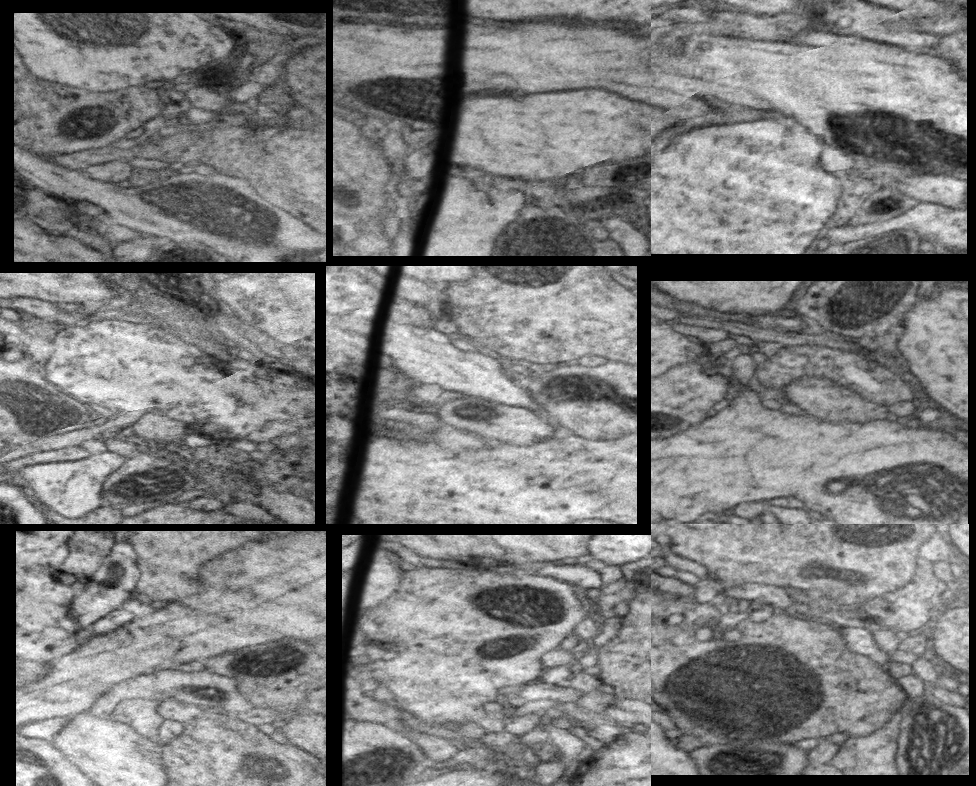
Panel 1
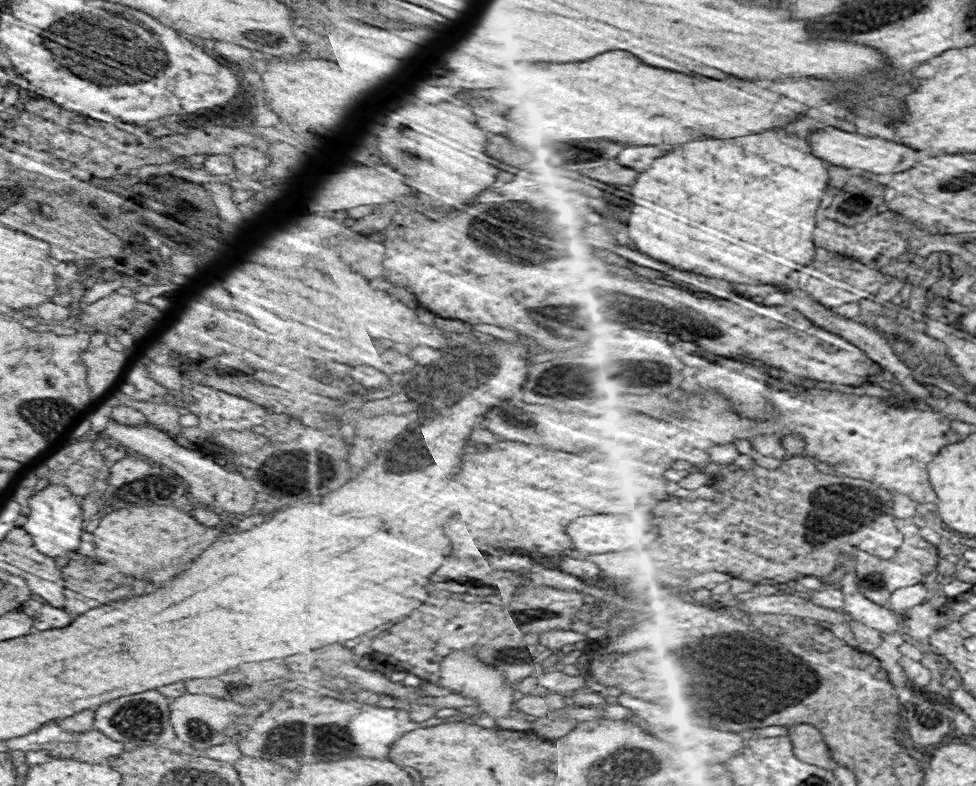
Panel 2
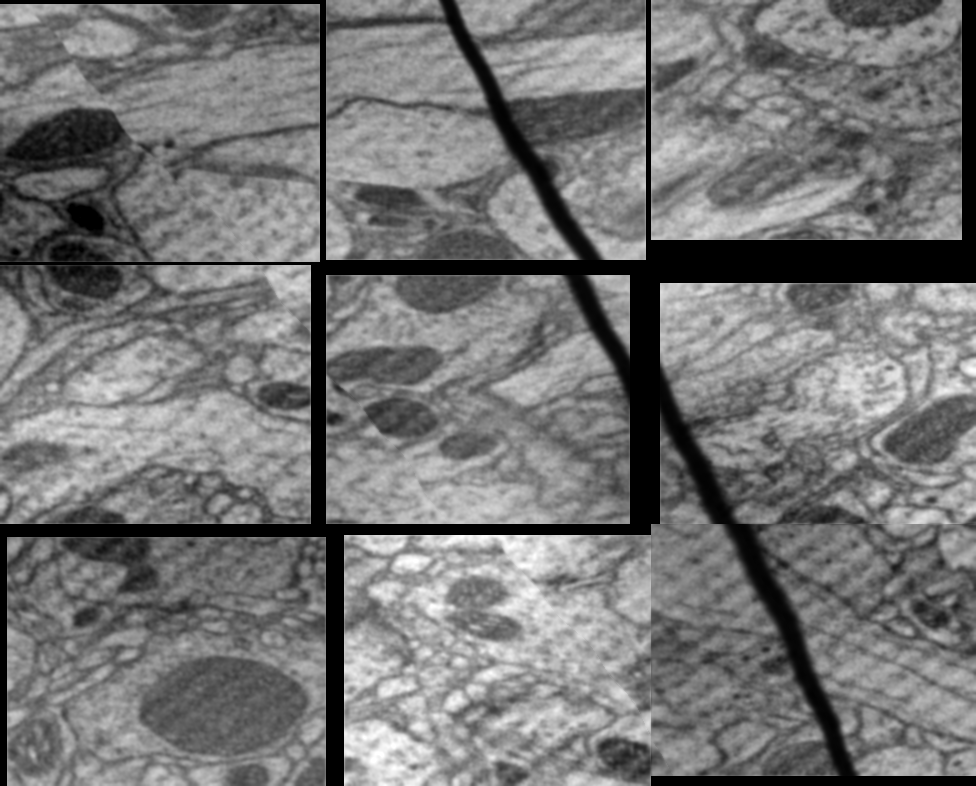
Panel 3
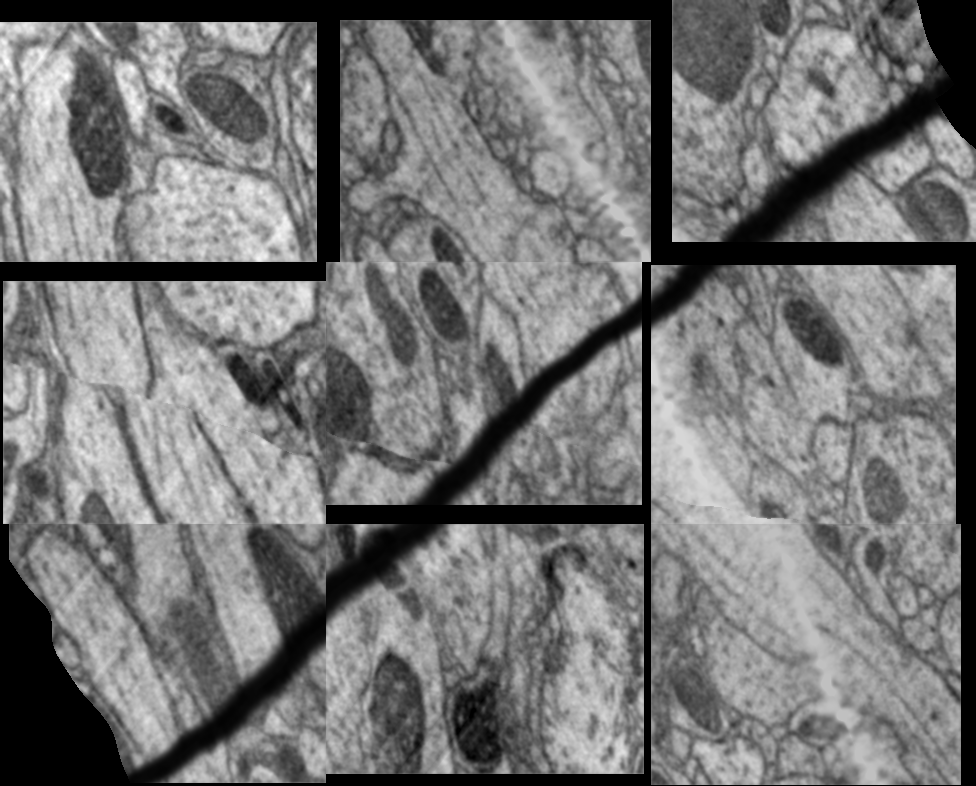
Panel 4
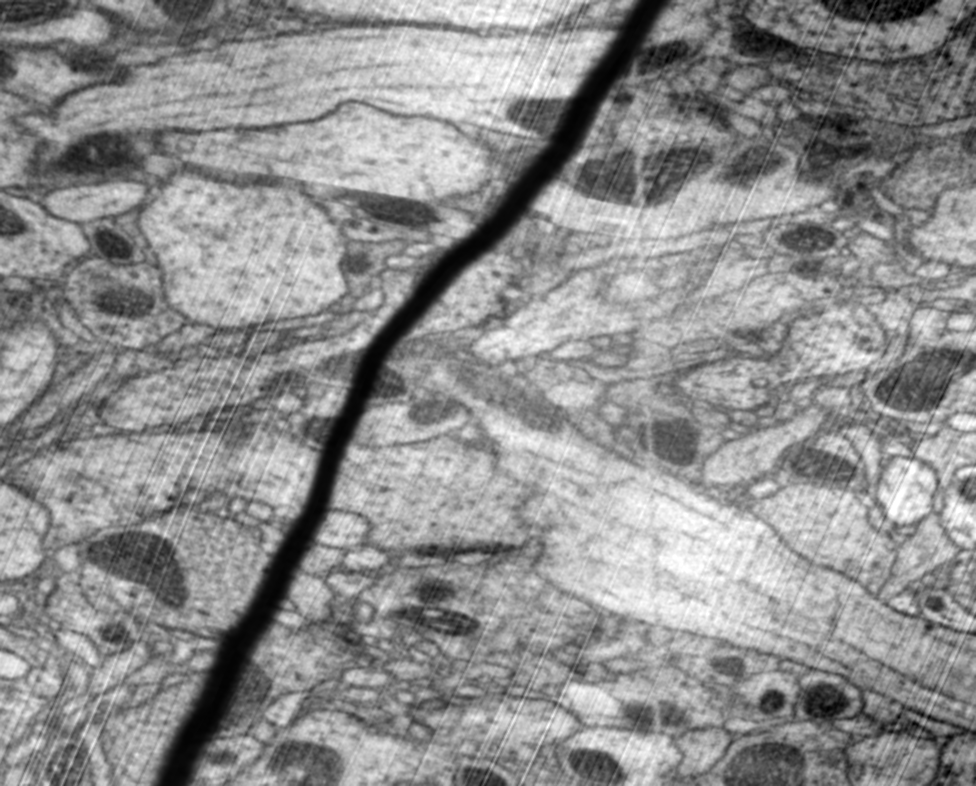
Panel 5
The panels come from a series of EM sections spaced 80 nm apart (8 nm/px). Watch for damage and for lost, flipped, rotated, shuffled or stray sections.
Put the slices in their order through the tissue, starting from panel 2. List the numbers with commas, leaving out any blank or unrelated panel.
2, 5, 3, 4, 1

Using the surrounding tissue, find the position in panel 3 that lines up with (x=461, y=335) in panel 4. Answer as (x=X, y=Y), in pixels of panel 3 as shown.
(x=427, y=423)

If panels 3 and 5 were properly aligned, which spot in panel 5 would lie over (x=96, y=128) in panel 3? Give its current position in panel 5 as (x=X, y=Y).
(x=117, y=150)

